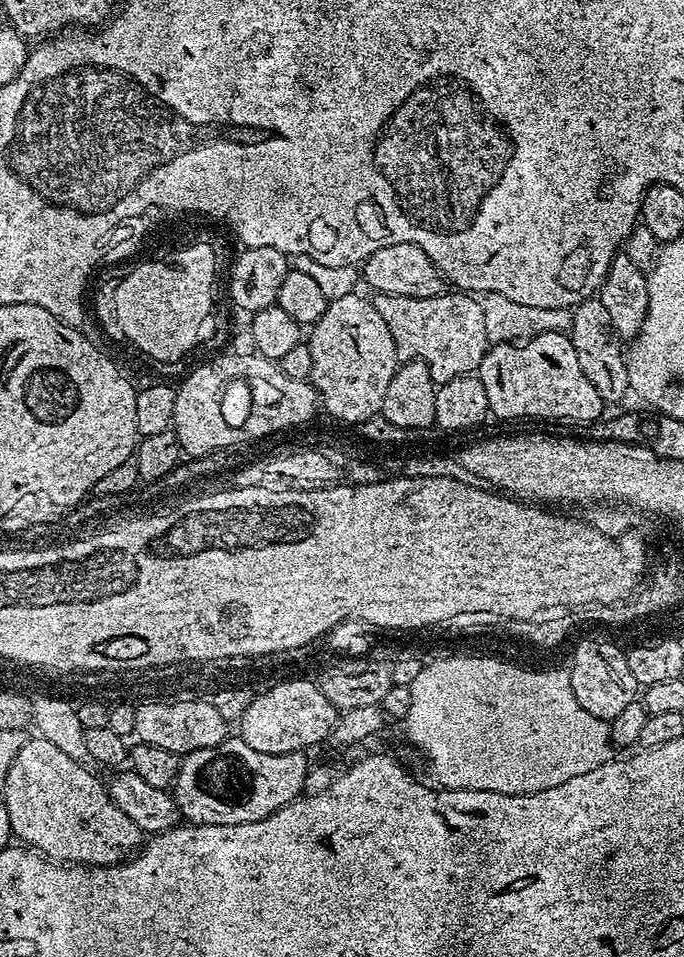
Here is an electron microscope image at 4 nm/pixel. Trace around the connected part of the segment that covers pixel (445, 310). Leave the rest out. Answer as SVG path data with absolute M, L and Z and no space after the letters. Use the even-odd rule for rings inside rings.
M444 290L434 298L406 298L381 292L373 295L371 301L378 314L382 314L382 322L386 322L386 327L390 330L390 338L394 338L397 357L404 362L421 360L430 370L430 378L438 386L458 376L475 373L480 367L482 358L488 352L490 341L486 334L483 306L475 295L465 294L459 290Z

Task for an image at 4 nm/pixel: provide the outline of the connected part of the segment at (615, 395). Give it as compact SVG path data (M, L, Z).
M589 298L576 305L572 311L571 328L566 334L572 340L578 363L582 365L582 374L590 378L590 386L598 390L605 405L616 404L624 395L629 395L628 362L625 353L620 352L621 341L614 338L612 324L608 321L606 306L598 298Z

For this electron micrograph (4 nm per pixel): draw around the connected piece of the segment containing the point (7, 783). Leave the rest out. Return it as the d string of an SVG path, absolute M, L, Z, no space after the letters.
M43 738L25 739L18 758L10 766L2 781L2 801L9 815L11 835L21 845L27 846L53 862L69 866L107 866L119 863L133 853L142 842L142 833L110 798L105 781L99 780L81 761L70 758L70 754L58 750L54 742Z

